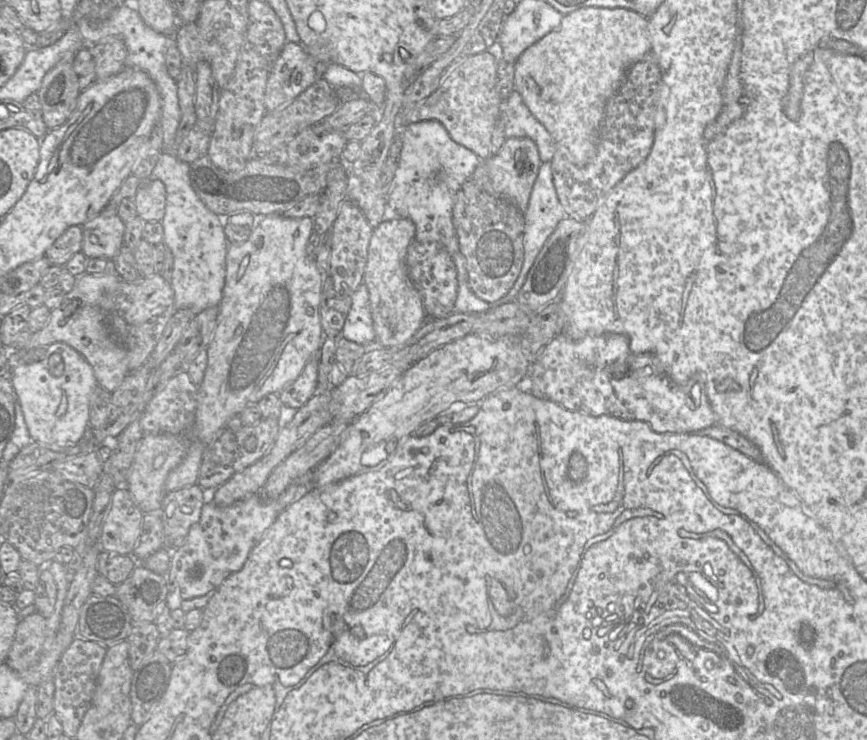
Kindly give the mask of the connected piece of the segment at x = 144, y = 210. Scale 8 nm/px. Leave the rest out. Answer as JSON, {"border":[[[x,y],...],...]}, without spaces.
{"border":[[[150,178],[137,190],[134,203],[145,222],[161,222],[165,215],[166,188],[162,181]]]}

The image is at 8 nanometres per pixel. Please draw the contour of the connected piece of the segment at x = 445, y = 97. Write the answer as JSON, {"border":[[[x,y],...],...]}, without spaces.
{"border":[[[483,51],[469,56],[454,67],[435,92],[406,114],[406,123],[437,120],[456,143],[471,150],[484,161],[492,155],[492,132],[500,112],[496,58],[490,52]]]}

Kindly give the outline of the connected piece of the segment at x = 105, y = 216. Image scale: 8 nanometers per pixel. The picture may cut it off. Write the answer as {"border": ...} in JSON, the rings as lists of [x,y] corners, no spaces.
{"border":[[[104,209],[96,217],[81,225],[83,242],[81,252],[89,258],[112,260],[124,246],[125,223],[118,217],[117,211]]]}

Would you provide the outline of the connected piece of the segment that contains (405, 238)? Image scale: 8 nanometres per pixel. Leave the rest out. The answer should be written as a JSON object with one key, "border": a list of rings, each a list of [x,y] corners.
{"border":[[[393,218],[391,220],[383,220],[375,227],[370,239],[363,283],[369,293],[376,343],[384,348],[399,347],[408,342],[427,319],[422,298],[408,275],[406,265],[407,248],[414,239],[414,235],[415,225],[410,219]]]}

